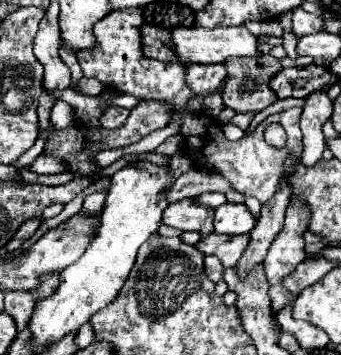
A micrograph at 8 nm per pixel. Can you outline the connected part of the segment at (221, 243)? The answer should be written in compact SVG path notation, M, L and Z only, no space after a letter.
M210 234L204 236L194 248L200 250L204 256L212 254L216 256L224 268L234 268L244 252L244 248L248 246L250 236L248 234L240 234L240 236L224 236L224 234Z

